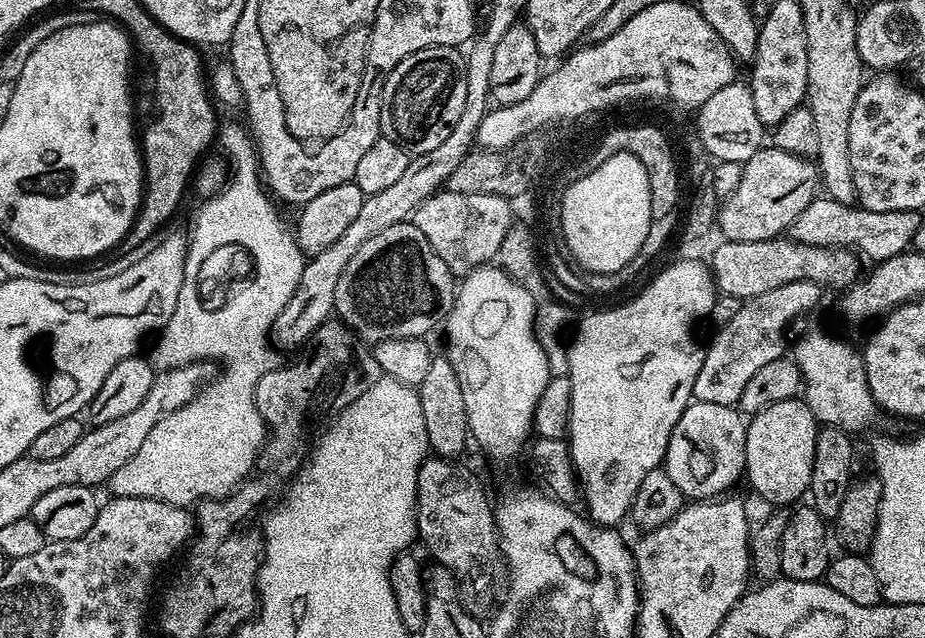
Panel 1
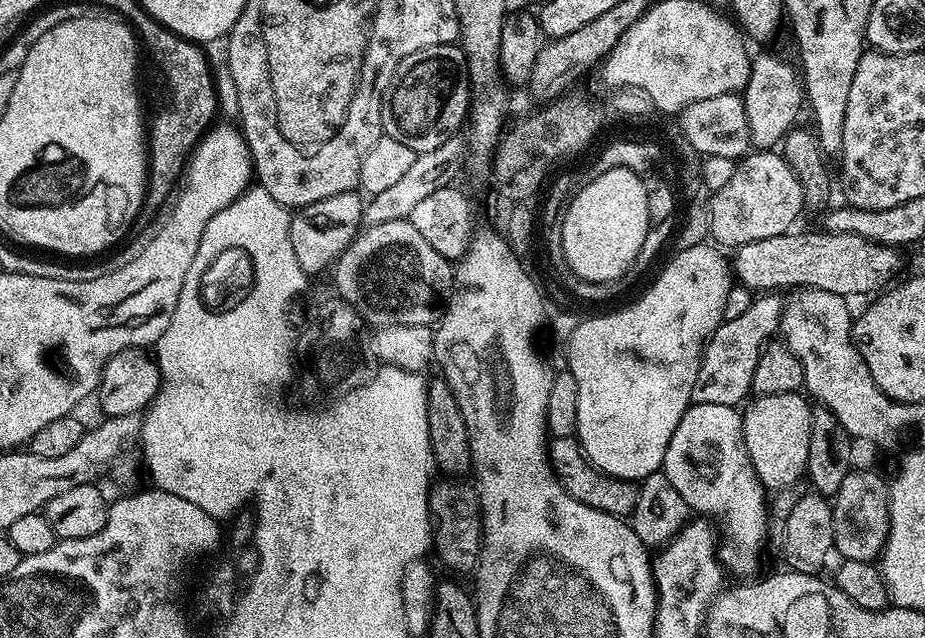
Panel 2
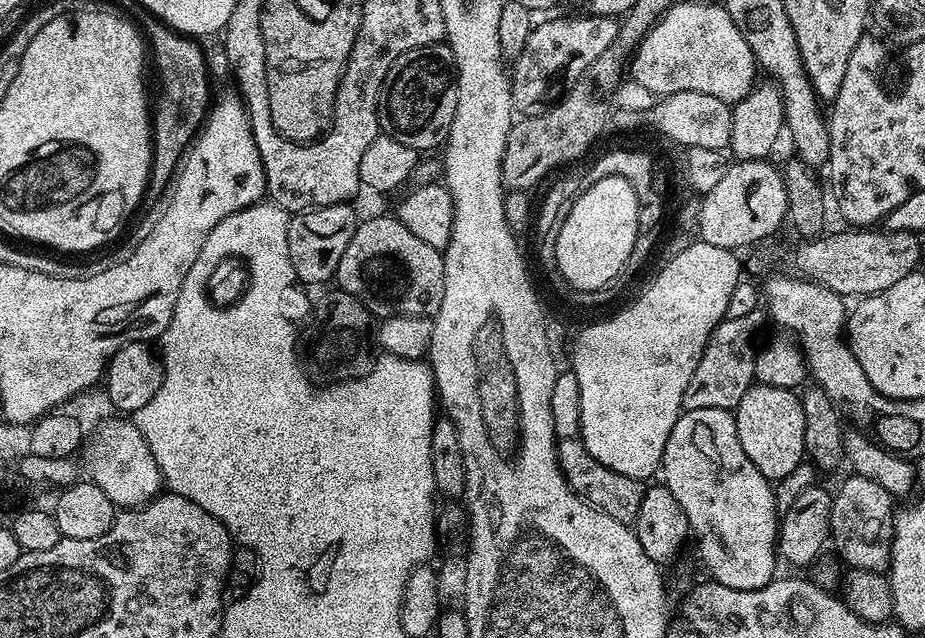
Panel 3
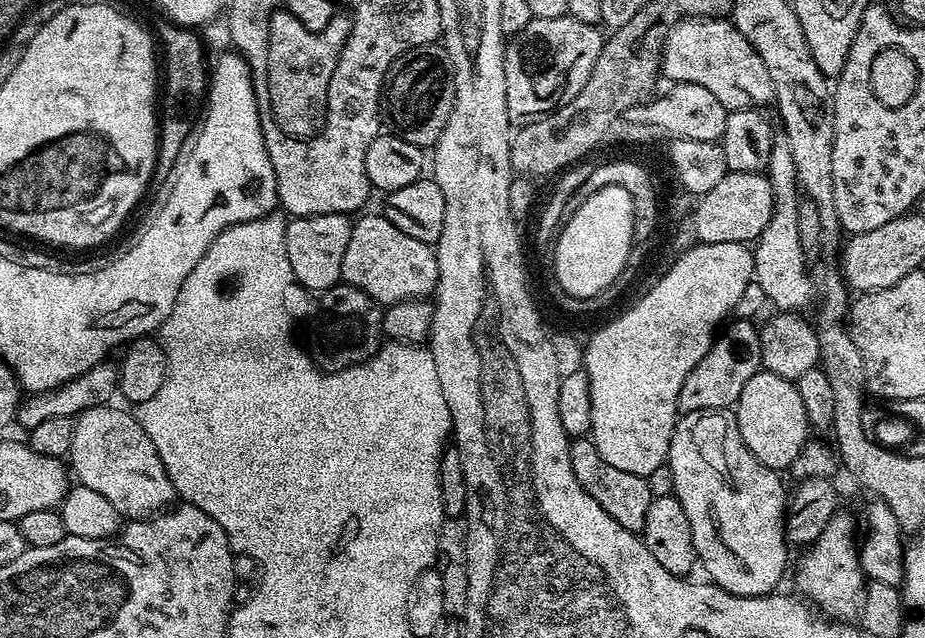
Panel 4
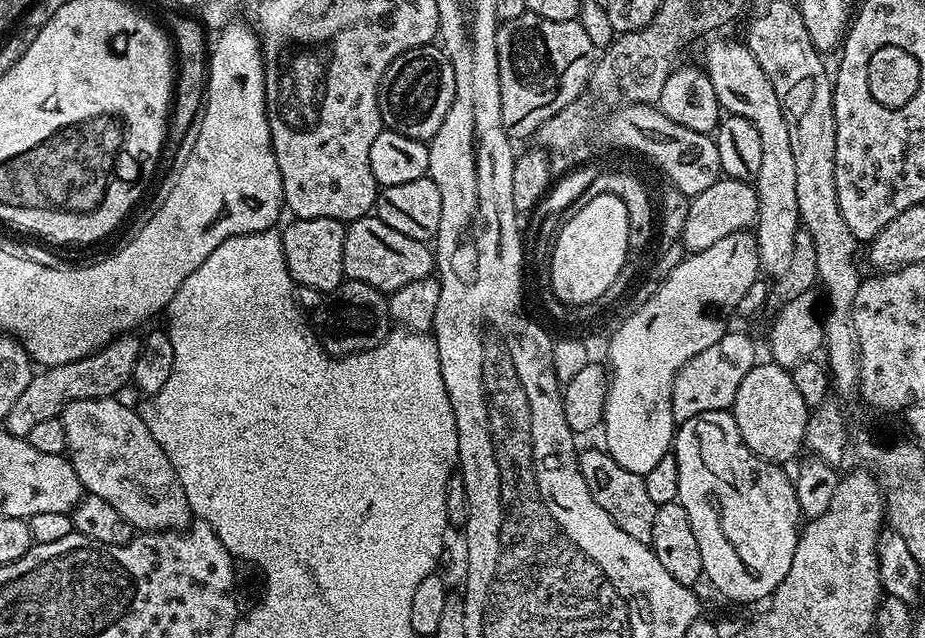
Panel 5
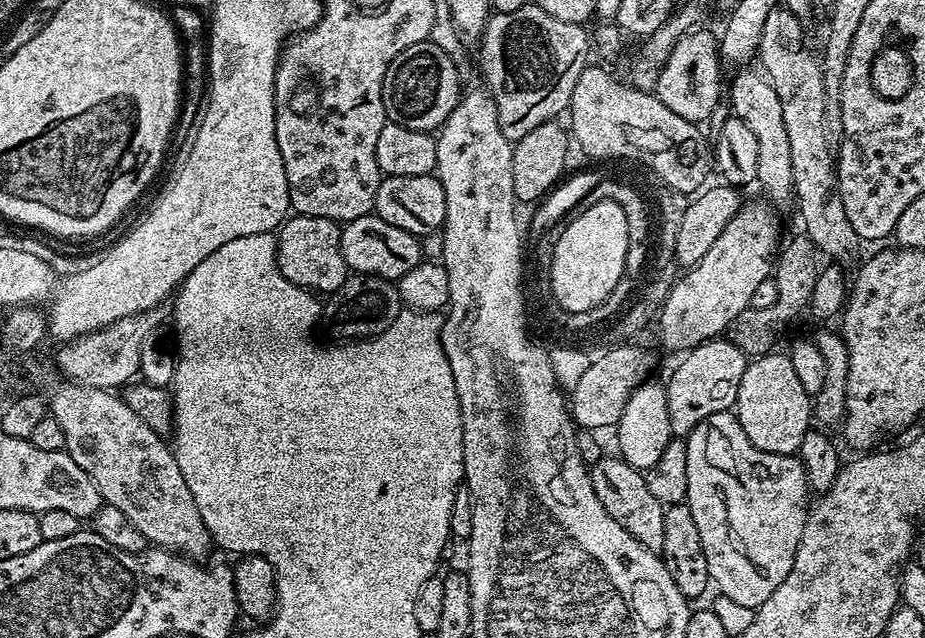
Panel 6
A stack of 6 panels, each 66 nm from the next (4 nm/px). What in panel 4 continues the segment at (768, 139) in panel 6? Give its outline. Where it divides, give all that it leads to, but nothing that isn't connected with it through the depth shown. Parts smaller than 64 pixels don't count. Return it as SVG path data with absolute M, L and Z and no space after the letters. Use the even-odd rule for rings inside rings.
M685 18L675 26L667 29L664 37L664 52L660 55L660 71L663 79L672 84L697 84L706 86L718 102L729 112L754 108L763 109L763 104L771 105L776 99L774 82L770 82L770 70L766 70L766 62L758 58L754 46L736 29L736 25L728 18ZM773 139L766 175L772 187L772 213L766 222L766 230L762 230L760 237L754 241L754 283L762 286L762 294L769 305L773 304L773 309L781 312L800 312L814 300L814 280L810 272L808 276L807 270L804 269L806 250L802 246L802 238L798 238L798 206L802 198L798 193L794 157L790 155L787 140Z

